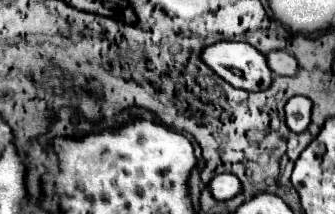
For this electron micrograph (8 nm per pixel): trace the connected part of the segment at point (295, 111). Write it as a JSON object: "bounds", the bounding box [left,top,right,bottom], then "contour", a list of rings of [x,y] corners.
{"bounds":[284,96,312,132],"contour":[[[304,96],[290,98],[284,106],[286,126],[292,132],[304,132],[310,124],[310,110],[312,110],[312,102],[308,98],[304,98]]]}

